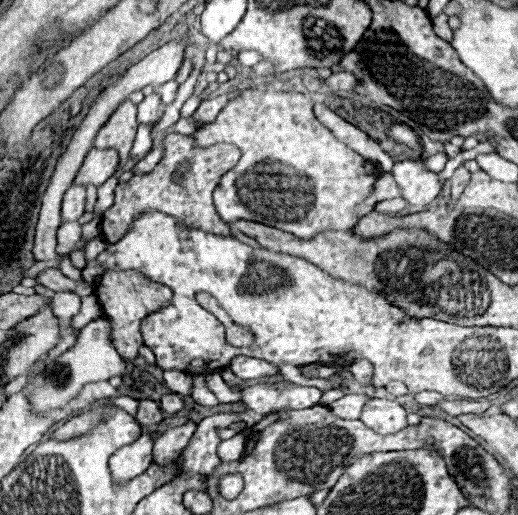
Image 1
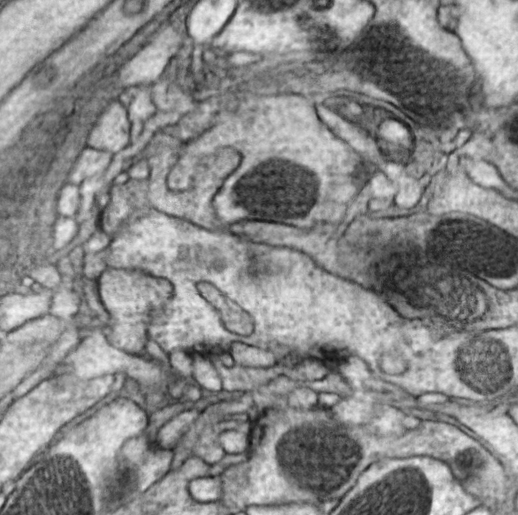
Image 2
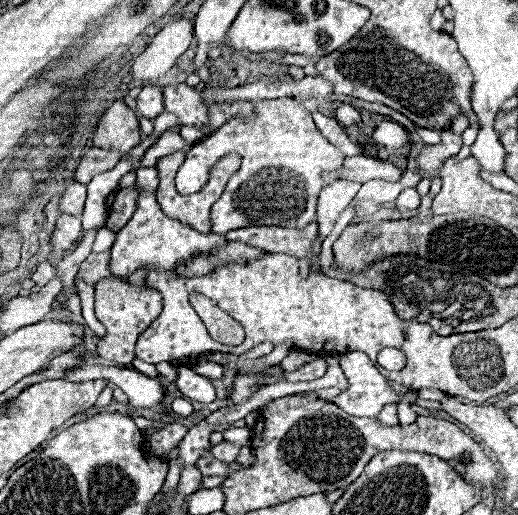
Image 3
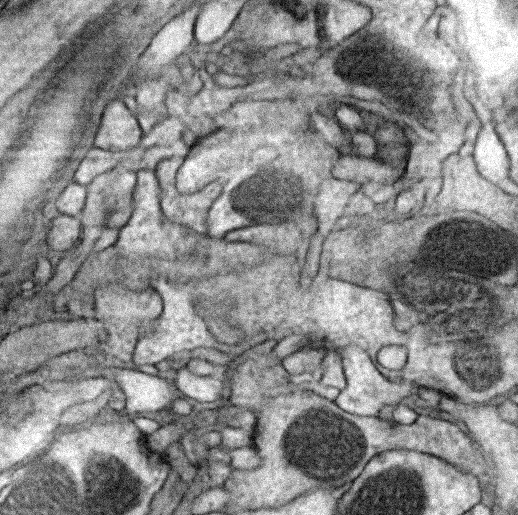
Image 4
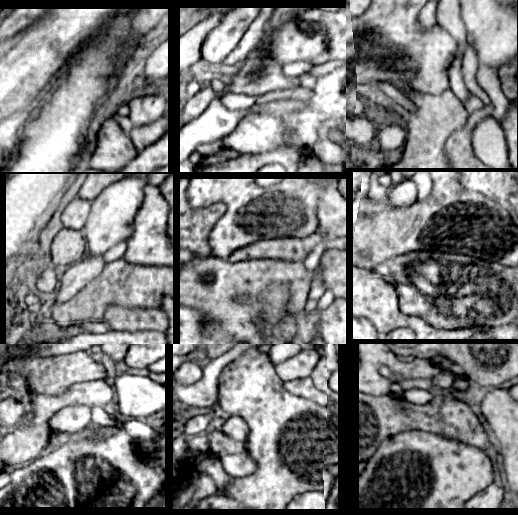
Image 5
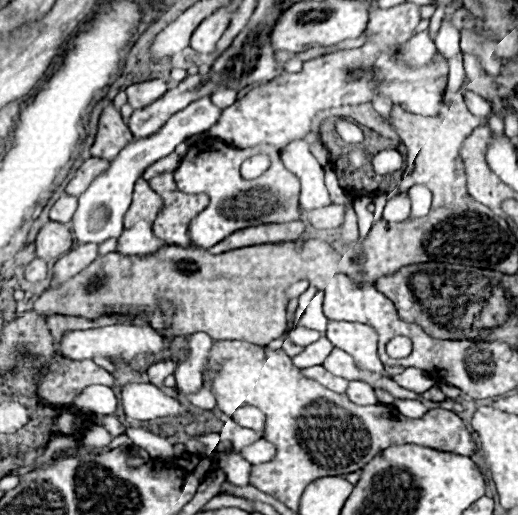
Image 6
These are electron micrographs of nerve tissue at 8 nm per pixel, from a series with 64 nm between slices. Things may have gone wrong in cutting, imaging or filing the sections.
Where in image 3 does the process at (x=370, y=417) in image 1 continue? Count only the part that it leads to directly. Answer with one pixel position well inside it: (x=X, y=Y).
(x=389, y=416)

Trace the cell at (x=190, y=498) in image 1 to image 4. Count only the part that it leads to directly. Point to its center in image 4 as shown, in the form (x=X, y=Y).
(x=214, y=500)

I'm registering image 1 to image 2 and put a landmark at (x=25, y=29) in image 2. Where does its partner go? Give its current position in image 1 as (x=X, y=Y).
(x=33, y=25)

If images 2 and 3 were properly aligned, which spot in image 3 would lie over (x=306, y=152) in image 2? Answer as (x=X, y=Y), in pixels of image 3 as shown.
(x=300, y=156)

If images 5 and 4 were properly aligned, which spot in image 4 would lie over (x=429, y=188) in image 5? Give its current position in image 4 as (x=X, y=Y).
(x=422, y=205)

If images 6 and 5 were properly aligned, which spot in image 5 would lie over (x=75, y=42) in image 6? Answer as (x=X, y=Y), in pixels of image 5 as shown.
(x=76, y=55)

